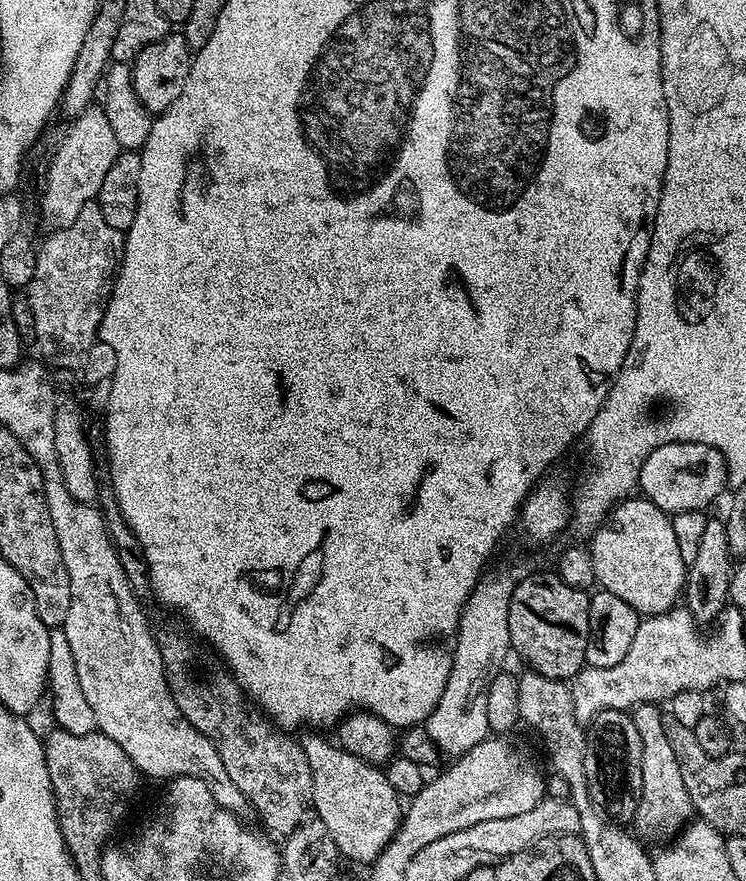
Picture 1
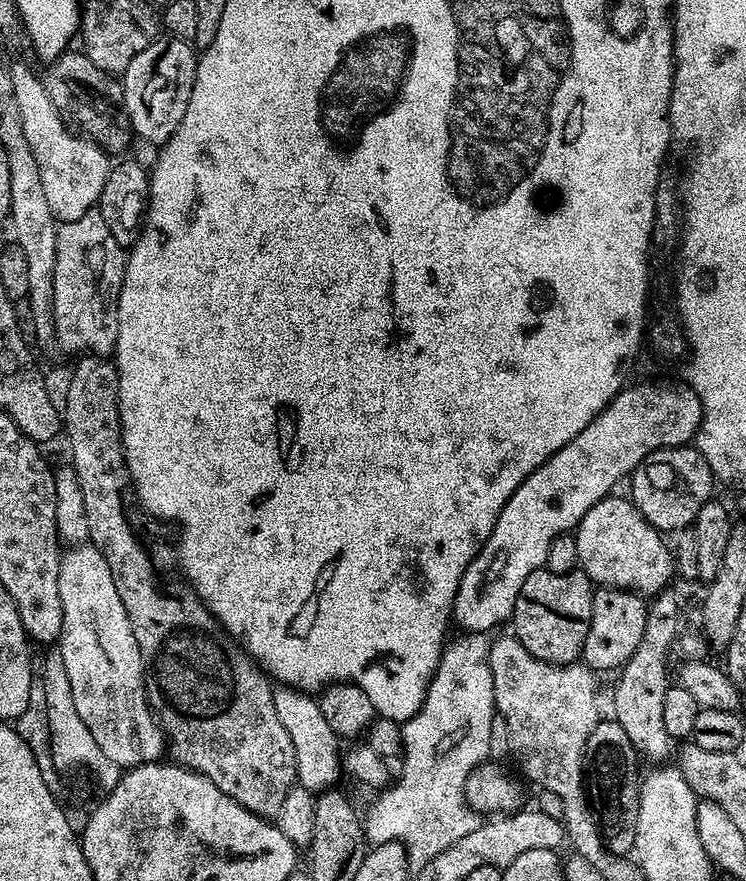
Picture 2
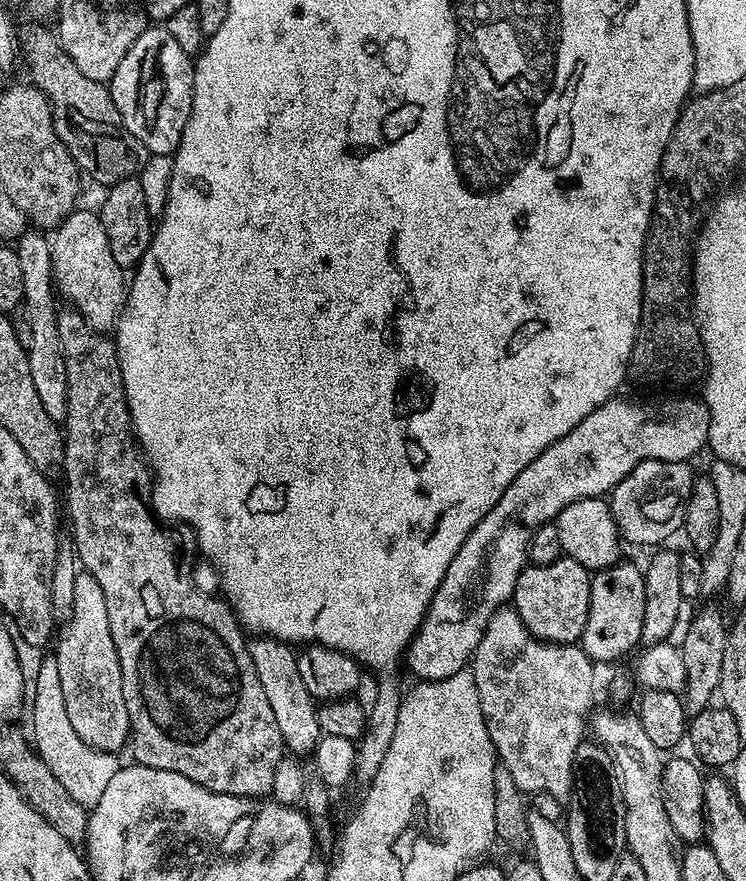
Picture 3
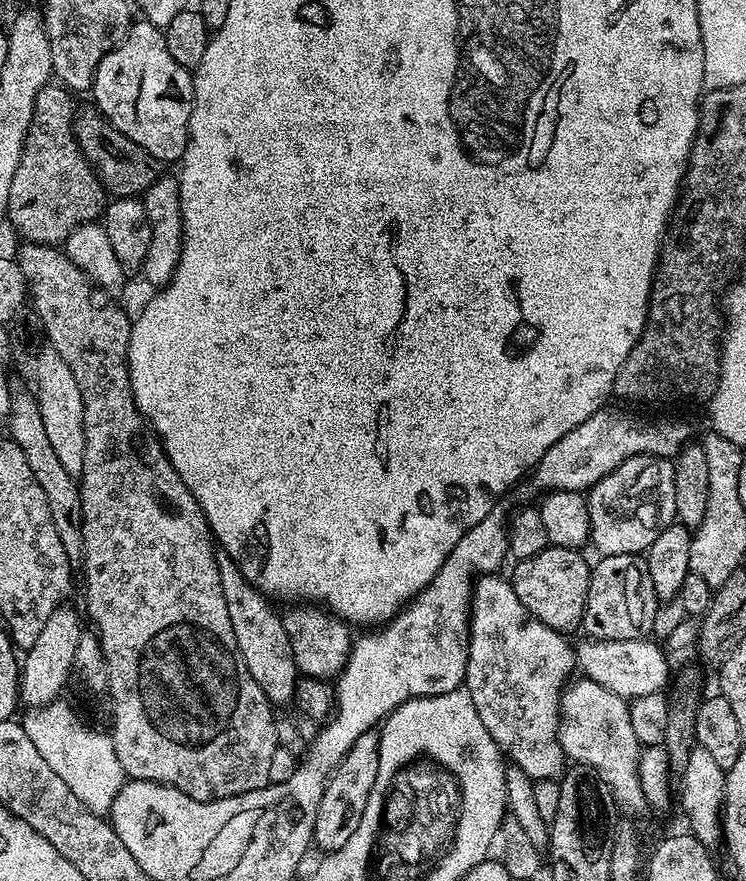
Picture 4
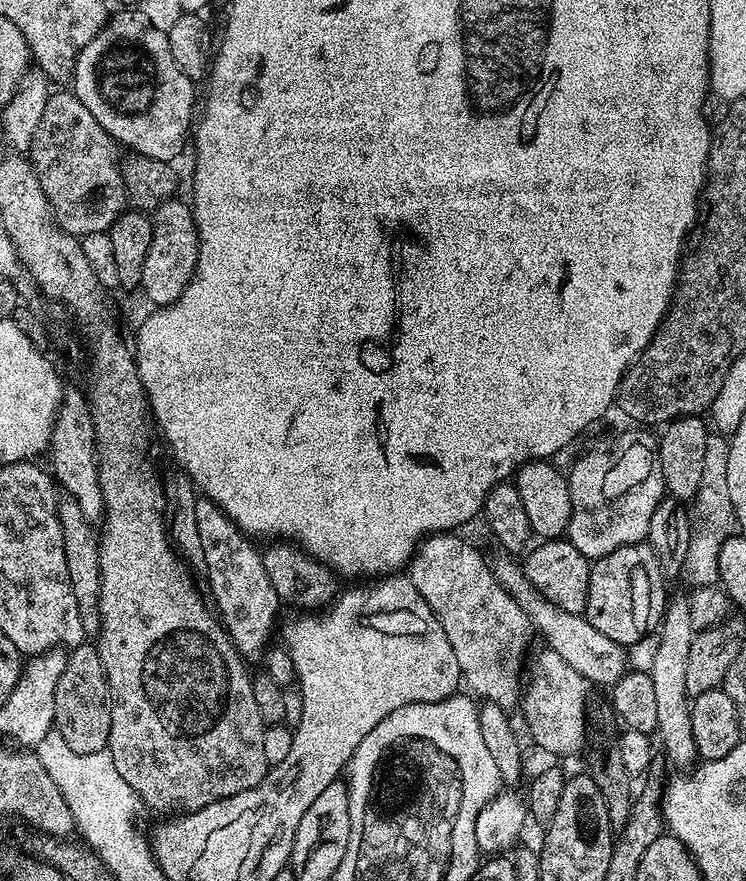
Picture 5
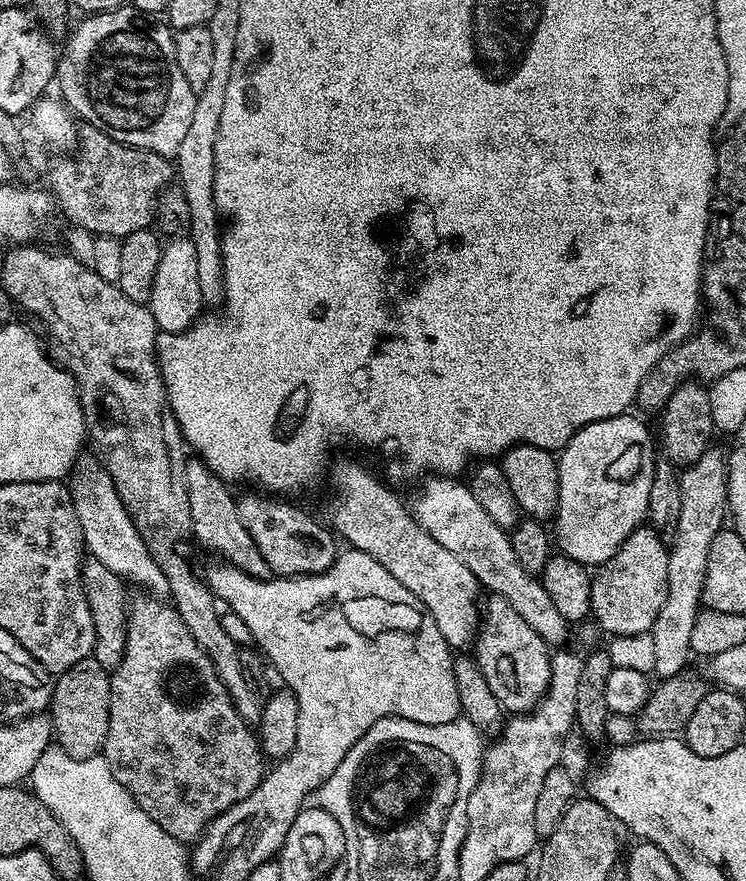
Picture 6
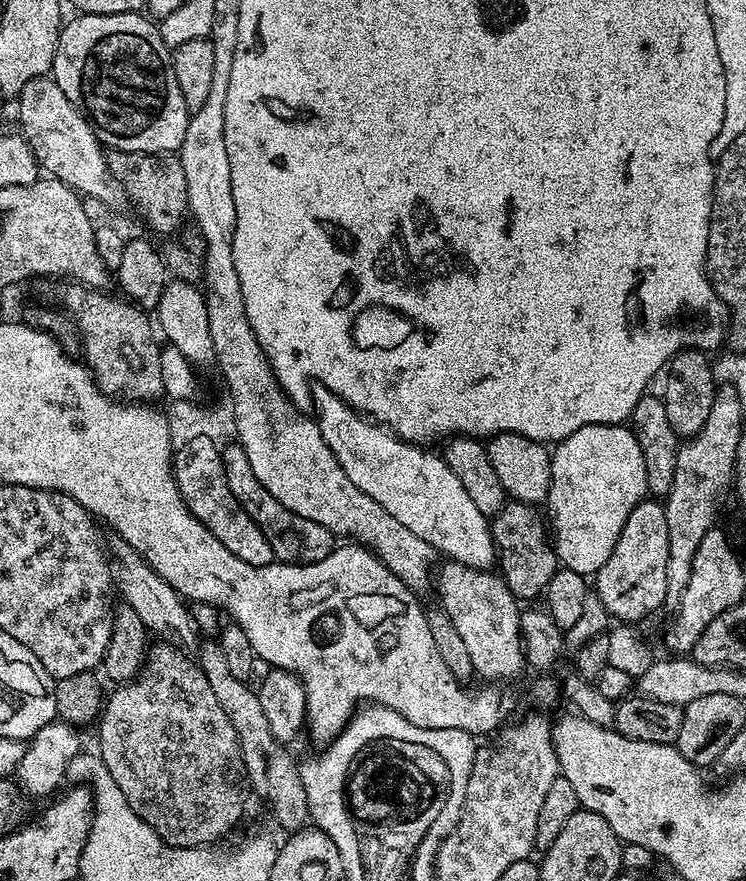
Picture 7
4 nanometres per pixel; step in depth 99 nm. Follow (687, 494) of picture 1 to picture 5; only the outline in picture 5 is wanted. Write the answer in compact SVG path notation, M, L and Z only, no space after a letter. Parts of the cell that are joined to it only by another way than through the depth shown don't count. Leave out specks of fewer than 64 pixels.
M648 430L632 431L636 432L594 441L567 473L572 514L566 538L590 562L627 544L641 543L658 502L666 495L657 437Z

